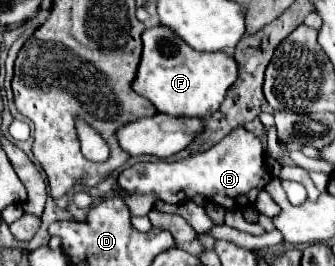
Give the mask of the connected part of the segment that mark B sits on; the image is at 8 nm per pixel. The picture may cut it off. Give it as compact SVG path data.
M232 130L220 144L212 146L202 154L192 154L178 162L148 162L136 164L122 170L118 176L118 186L128 194L158 194L168 204L186 202L194 194L204 196L222 208L246 208L254 206L256 196L272 180L266 168L266 154L262 142L248 130Z

